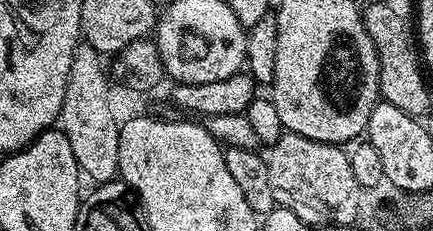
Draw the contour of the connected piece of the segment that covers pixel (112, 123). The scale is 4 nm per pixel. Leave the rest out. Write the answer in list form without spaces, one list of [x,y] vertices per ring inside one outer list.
[[[87,43],[77,45],[74,59],[70,59],[70,75],[66,75],[66,95],[62,99],[62,111],[58,118],[59,128],[64,130],[66,139],[70,139],[70,148],[74,151],[74,159],[78,159],[80,172],[85,178],[93,177],[93,182],[111,181],[119,174],[118,139],[121,122],[116,121],[116,113],[112,110],[112,93],[108,90],[109,74],[102,62],[102,54]]]

